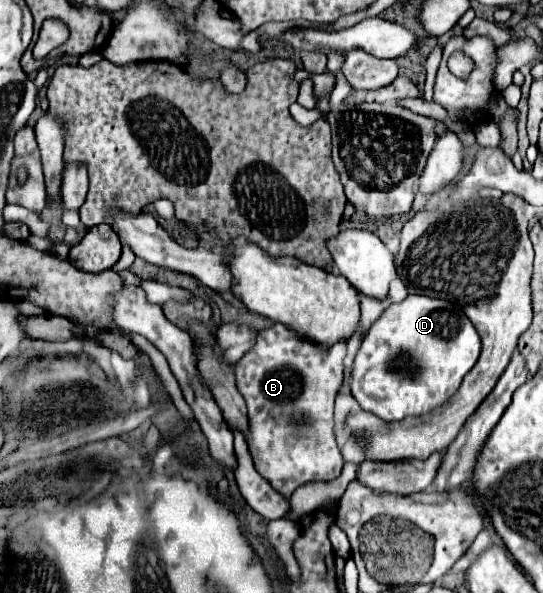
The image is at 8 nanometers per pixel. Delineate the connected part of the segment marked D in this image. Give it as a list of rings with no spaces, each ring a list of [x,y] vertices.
[[[410,294],[406,300],[390,304],[366,332],[352,366],[352,396],[358,400],[362,410],[386,422],[402,420],[406,416],[422,416],[456,394],[462,378],[472,370],[478,356],[480,336],[458,306],[446,300]]]

